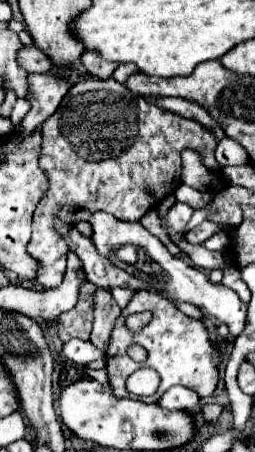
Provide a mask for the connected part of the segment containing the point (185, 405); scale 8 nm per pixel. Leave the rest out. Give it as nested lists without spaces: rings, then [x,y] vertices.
[[[171,387],[165,391],[165,395],[161,397],[159,405],[165,409],[187,409],[187,411],[195,411],[199,405],[199,397],[195,391],[187,389],[187,387]]]

